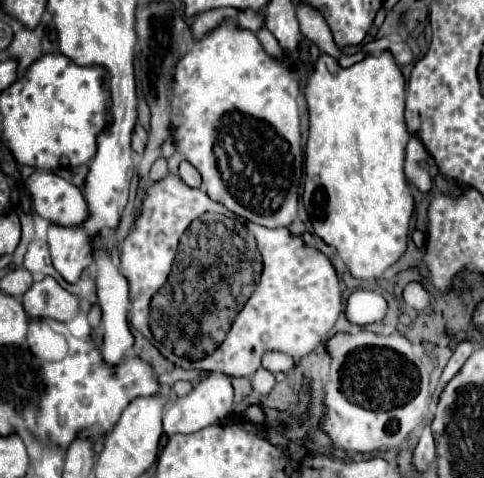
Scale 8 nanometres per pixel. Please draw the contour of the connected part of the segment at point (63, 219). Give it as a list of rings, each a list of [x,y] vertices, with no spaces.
[[[35,171],[25,179],[23,187],[31,197],[33,211],[51,223],[71,227],[87,219],[87,203],[83,193],[69,181],[53,173]]]

